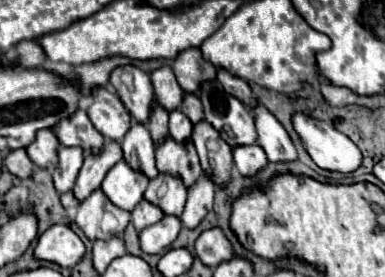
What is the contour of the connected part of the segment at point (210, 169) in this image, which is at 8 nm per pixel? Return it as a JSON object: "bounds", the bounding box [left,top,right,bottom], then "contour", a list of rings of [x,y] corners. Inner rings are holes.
{"bounds":[192,123,232,187],"contour":[[[196,123],[192,129],[192,143],[198,151],[202,169],[214,179],[216,185],[224,187],[232,173],[232,149],[208,123]]]}

